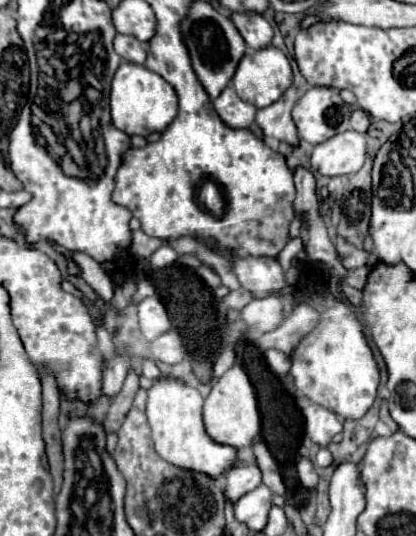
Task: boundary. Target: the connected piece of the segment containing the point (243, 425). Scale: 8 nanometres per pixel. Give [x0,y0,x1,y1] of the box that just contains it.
[203,366,261,454]

